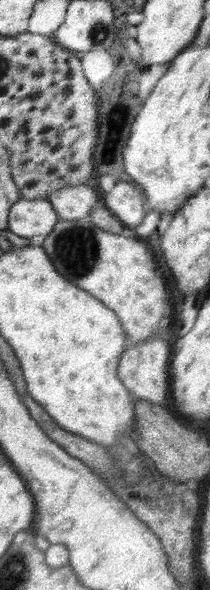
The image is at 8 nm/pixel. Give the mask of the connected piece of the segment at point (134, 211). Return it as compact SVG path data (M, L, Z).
M117 182L102 196L102 205L129 227L145 222L145 196L132 182Z

